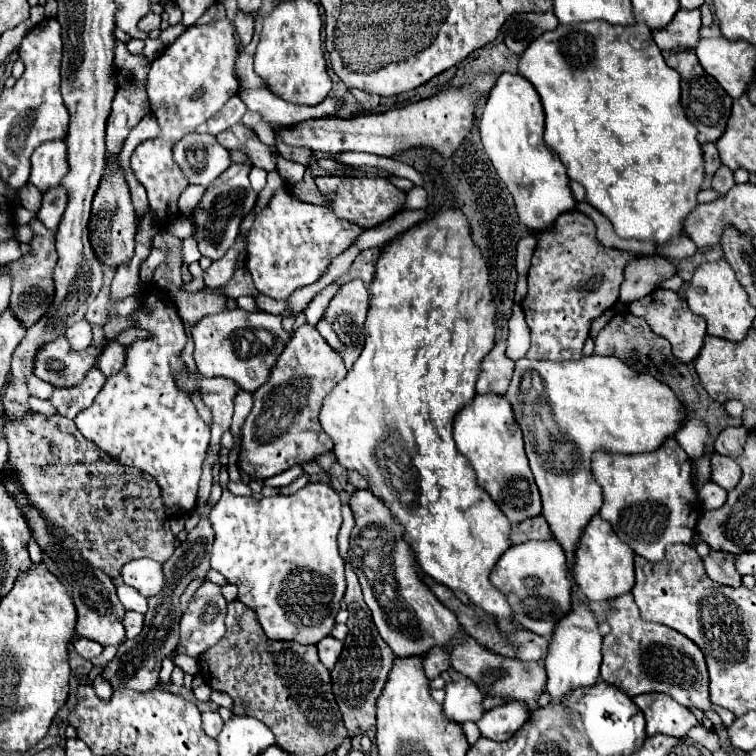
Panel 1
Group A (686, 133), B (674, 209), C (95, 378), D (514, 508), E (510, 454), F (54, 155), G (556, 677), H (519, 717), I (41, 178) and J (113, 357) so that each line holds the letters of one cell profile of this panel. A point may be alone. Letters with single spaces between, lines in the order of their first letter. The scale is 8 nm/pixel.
A B
C
D E
F I
G
H
J

